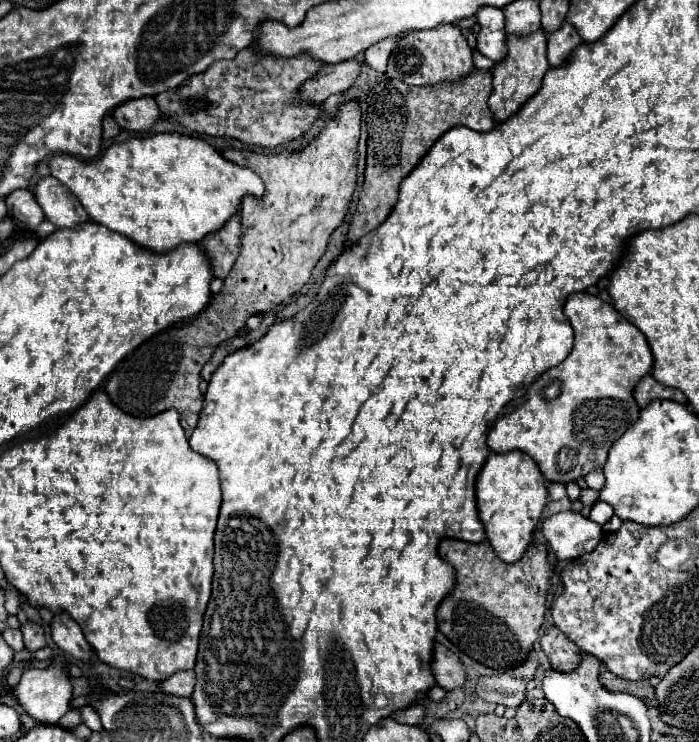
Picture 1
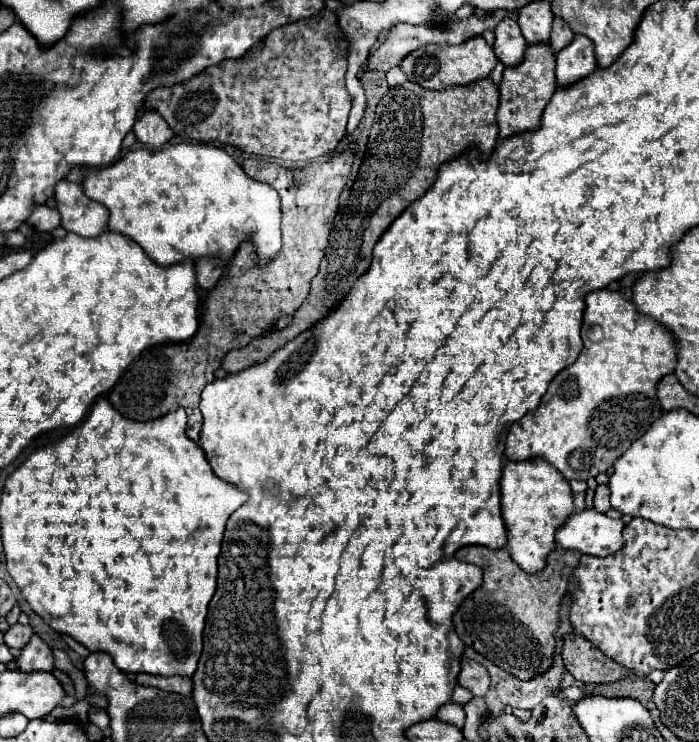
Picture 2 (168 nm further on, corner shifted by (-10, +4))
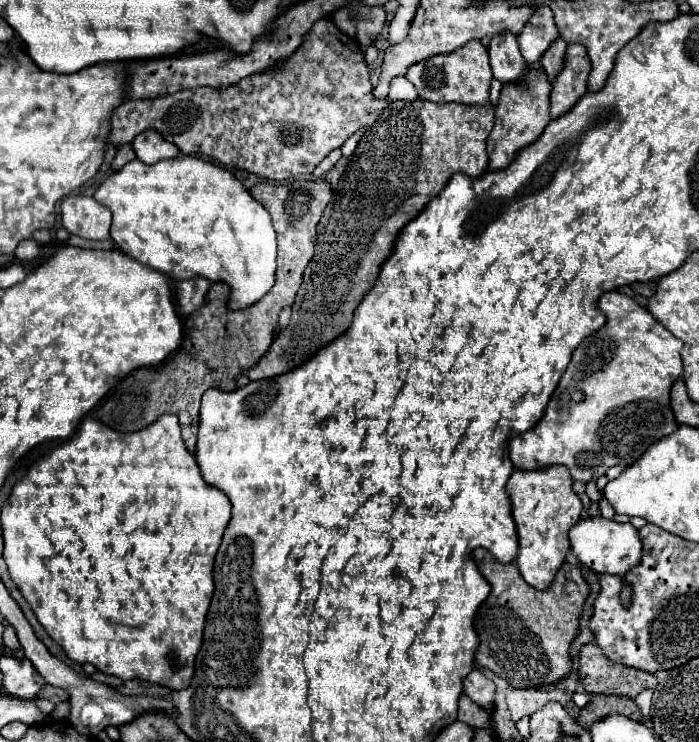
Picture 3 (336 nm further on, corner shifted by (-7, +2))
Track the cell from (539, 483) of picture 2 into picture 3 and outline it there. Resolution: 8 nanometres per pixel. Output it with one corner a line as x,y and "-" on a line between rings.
549,466
541,470
513,470
507,492
513,504
513,520
519,536
517,568
521,576
537,590
547,590
563,566
569,552
567,532
581,520
581,500
571,488
573,478
565,466

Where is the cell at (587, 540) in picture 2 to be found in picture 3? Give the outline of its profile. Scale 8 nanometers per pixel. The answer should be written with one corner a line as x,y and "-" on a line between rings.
585,518
569,530
573,554
595,574
617,574
623,576
641,562
641,538
633,524
619,524
607,518

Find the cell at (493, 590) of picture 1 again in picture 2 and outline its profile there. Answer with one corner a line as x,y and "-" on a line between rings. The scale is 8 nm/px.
556,546
548,556
546,566
528,574
510,558
508,548
460,548
456,552
458,560
476,564
484,570
482,586
464,598
452,618
460,640
520,680
530,680
546,672
554,654
552,634
558,628
558,608
566,594
570,572
578,566
580,556
578,550
568,552
566,548

